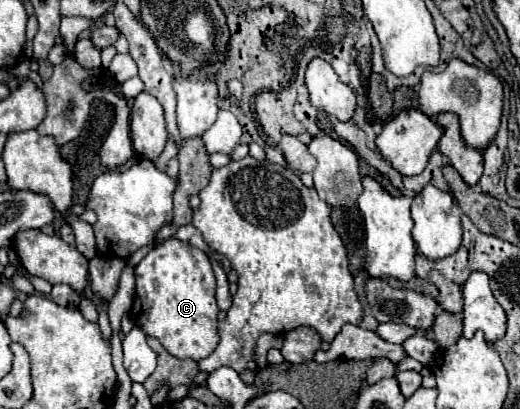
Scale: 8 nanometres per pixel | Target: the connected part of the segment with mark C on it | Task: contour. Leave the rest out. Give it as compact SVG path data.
M170 237L158 247L154 247L134 267L134 275L136 275L136 295L130 309L132 315L130 319L134 321L134 325L138 325L146 337L156 337L164 345L164 349L178 359L198 361L202 357L208 357L218 345L218 313L220 313L214 297L216 279L210 257L204 251L192 247L190 243Z

